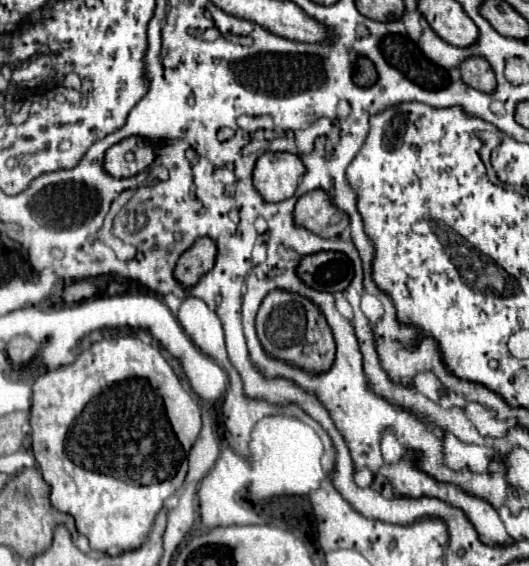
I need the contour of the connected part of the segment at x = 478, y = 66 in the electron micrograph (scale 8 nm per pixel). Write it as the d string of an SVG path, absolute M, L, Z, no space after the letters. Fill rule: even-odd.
M470 56L468 60L464 60L460 64L460 72L462 72L462 80L468 86L482 92L494 92L496 78L488 60L484 60L482 56Z

